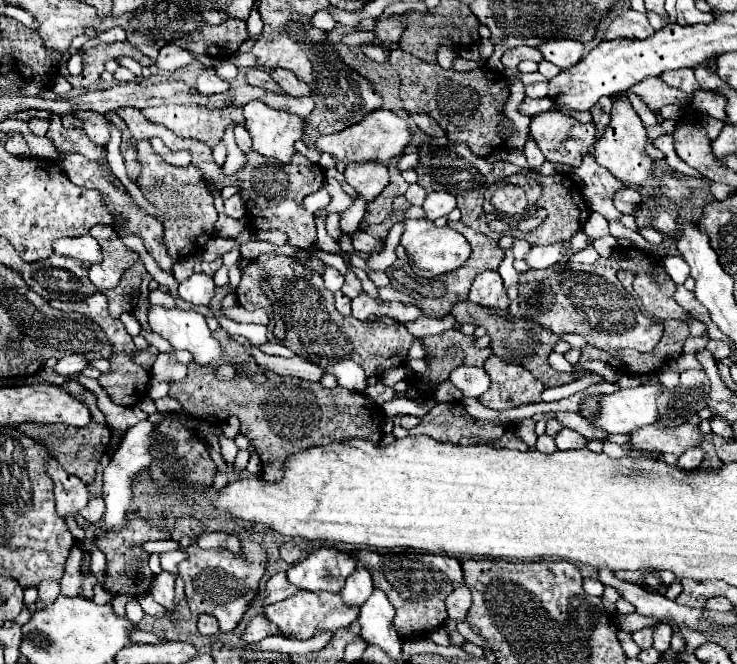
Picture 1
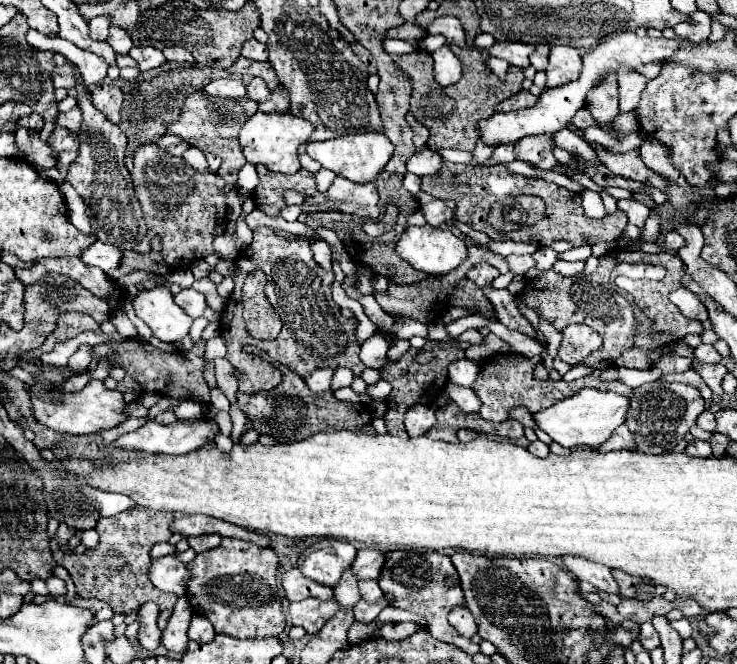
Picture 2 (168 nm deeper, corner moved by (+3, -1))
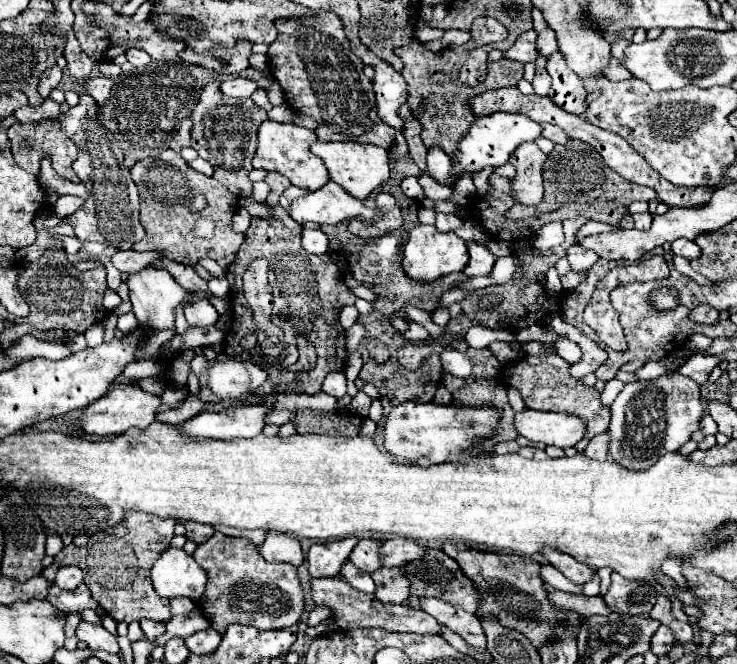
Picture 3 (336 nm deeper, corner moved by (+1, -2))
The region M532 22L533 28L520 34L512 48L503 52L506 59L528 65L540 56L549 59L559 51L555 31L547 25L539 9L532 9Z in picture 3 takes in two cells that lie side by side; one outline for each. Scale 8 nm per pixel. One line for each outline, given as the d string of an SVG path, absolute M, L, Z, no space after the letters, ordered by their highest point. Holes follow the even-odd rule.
M532 9L532 22L532 30L536 32L537 53L539 53L539 57L549 59L551 55L559 51L555 31L547 25L547 21L539 9Z
M531 29L520 34L512 48L503 52L503 56L508 60L519 62L522 65L534 63L539 57L539 53L536 50L535 30Z

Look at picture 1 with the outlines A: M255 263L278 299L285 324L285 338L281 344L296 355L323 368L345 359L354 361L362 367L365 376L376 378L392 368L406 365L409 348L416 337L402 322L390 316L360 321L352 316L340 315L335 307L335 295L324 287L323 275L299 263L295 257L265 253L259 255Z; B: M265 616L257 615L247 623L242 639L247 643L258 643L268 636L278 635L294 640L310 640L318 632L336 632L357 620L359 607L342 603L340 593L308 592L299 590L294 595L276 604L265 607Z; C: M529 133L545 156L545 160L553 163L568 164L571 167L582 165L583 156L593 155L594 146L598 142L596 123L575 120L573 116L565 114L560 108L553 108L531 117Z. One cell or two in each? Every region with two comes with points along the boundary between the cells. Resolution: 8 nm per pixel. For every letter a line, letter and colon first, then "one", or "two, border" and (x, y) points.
A: one
B: two, border (264, 617), (277, 627), (290, 638)
C: one

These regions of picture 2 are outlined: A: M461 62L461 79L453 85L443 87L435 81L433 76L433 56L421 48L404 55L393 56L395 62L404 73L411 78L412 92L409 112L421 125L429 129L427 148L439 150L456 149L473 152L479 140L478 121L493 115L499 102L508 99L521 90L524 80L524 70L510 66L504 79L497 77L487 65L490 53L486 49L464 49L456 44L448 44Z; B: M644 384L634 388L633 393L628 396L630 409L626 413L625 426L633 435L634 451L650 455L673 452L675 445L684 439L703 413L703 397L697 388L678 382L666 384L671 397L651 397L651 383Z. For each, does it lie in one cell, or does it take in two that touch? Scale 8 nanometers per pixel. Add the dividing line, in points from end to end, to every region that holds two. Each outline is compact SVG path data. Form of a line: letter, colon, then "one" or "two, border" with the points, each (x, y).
A: one
B: one

